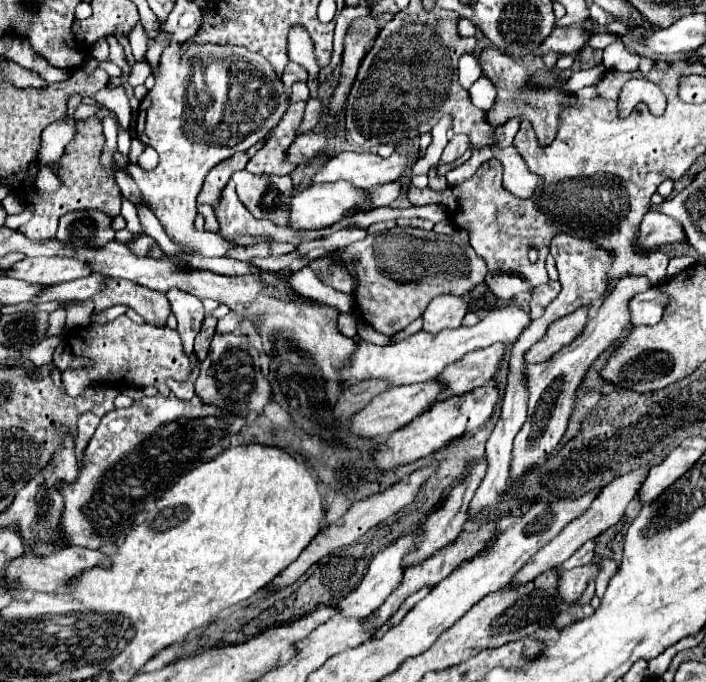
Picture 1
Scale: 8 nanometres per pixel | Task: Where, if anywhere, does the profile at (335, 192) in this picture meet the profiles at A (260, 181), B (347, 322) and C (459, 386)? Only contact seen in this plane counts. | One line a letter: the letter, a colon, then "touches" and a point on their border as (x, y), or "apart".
A: touches (287, 208)
B: apart
C: apart

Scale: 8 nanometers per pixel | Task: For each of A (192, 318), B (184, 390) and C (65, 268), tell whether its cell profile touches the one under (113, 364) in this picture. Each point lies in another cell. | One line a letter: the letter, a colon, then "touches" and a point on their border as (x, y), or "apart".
A: touches (182, 349)
B: touches (177, 381)
C: apart

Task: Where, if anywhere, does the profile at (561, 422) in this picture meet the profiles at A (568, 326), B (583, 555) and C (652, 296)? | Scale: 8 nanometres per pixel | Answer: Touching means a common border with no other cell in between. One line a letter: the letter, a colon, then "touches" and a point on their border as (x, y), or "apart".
A: touches (562, 347)
B: apart
C: touches (629, 300)

